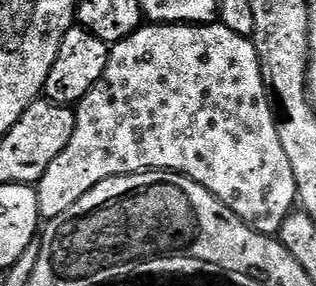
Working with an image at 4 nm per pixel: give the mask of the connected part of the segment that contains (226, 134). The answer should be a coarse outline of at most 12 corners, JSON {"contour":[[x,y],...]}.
{"contour":[[140,26],[75,104],[41,220],[177,171],[255,231],[297,206],[249,36]]}

